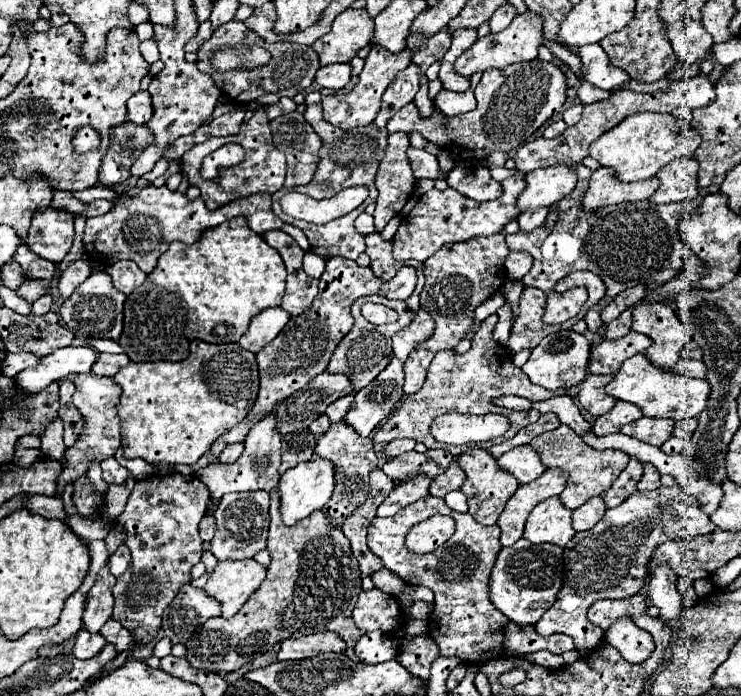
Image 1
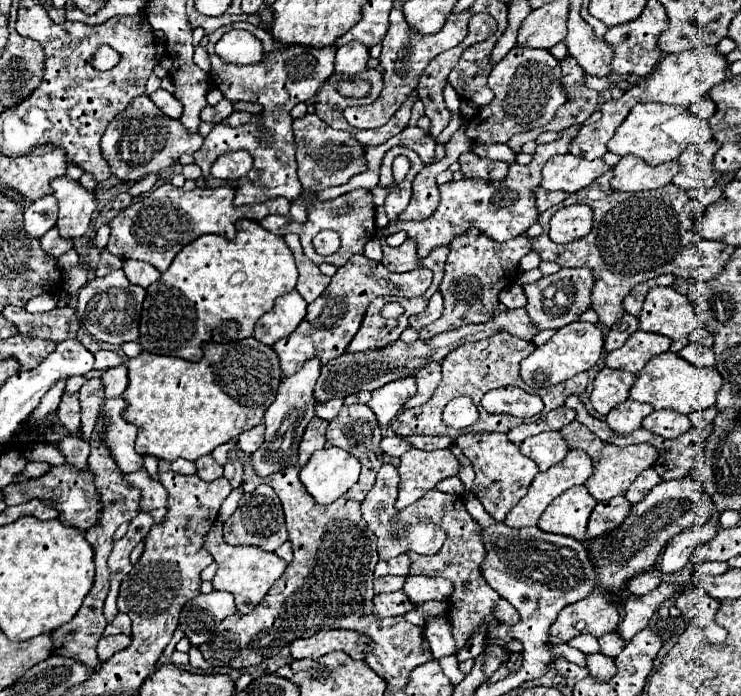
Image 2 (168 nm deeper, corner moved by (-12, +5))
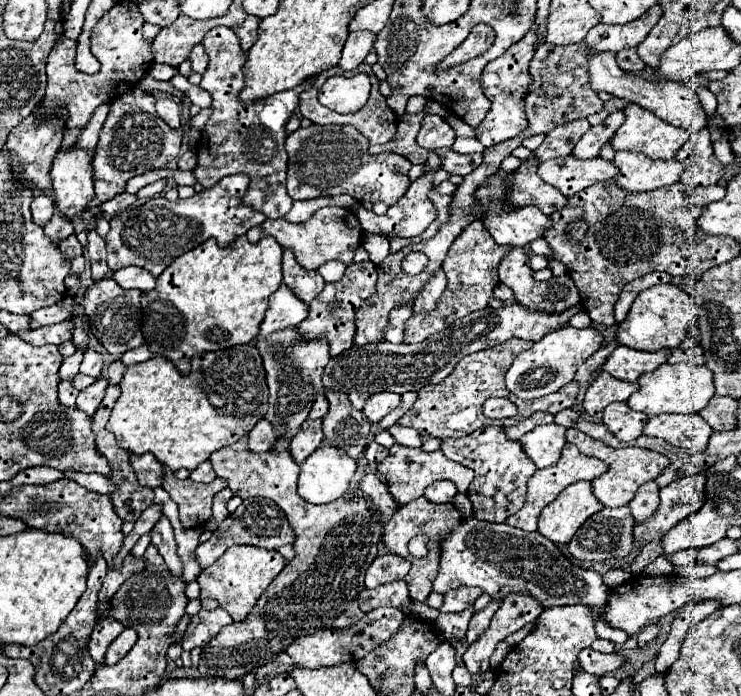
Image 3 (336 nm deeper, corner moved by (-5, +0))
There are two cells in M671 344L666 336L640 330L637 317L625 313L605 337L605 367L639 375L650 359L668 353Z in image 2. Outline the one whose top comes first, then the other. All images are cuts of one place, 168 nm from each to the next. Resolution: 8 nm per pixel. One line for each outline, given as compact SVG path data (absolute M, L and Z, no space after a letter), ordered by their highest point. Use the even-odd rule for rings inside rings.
M625 313L620 321L610 327L610 331L605 337L603 353L609 353L624 346L629 336L634 334L638 329L639 323L637 317Z
M638 329L624 346L604 354L605 367L639 375L650 359L668 353L671 344L672 340L666 336Z

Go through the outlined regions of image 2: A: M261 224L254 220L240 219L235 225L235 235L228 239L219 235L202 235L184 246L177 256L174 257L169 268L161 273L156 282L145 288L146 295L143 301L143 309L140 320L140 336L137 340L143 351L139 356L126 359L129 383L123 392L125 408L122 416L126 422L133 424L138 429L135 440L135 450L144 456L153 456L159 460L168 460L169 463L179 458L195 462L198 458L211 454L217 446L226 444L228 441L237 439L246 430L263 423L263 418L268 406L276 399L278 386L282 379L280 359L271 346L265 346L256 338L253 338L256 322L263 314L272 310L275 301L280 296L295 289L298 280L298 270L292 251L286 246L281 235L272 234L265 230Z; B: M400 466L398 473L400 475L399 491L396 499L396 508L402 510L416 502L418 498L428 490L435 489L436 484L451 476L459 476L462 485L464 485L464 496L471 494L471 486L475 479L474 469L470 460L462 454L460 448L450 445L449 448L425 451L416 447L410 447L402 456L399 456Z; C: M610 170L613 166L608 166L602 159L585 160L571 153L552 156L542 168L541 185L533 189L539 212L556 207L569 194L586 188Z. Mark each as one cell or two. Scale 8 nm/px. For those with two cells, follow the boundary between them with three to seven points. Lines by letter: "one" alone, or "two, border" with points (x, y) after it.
A: two, border (252, 337), (227, 342), (205, 342), (201, 346), (202, 356), (197, 361), (143, 351)
B: two, border (448, 449), (459, 461), (457, 475)
C: two, border (541, 184), (548, 191), (561, 189), (568, 194)

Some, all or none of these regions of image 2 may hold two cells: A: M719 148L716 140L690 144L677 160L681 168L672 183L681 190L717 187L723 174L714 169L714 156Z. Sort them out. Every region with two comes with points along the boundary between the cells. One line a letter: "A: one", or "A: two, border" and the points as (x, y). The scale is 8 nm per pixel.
A: one

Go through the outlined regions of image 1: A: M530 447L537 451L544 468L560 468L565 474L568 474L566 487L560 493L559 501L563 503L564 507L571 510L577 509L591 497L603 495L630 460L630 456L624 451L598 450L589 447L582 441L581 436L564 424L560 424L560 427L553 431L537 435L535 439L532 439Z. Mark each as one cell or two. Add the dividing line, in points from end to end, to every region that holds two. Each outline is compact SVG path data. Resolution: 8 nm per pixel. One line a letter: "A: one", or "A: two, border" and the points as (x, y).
A: one

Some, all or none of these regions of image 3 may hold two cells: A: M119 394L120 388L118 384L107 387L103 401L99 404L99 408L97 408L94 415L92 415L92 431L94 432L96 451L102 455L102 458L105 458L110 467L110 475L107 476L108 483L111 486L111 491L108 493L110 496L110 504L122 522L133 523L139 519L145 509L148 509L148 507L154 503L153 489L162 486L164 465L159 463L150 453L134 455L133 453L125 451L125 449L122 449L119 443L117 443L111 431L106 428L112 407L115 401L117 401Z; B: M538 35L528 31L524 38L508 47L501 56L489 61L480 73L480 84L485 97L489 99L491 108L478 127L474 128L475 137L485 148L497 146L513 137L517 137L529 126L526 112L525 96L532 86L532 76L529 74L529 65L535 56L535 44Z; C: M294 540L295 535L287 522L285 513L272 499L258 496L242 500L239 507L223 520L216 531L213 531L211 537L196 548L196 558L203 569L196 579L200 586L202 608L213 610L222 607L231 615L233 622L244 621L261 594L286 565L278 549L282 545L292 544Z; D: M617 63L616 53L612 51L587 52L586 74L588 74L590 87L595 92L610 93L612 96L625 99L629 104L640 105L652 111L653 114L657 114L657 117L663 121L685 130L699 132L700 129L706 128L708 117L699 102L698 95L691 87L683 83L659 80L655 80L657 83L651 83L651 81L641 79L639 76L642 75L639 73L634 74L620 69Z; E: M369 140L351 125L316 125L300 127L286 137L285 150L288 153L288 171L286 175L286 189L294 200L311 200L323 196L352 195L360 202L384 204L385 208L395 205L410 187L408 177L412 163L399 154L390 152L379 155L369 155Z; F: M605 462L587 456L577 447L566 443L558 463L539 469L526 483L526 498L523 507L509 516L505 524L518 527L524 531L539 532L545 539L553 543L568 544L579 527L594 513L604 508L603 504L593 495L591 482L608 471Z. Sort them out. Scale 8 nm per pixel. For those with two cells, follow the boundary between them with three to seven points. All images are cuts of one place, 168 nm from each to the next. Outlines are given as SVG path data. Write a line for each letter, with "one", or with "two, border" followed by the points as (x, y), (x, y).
A: two, border (128, 452), (128, 462), (136, 480), (141, 485), (152, 489)
B: one
C: two, border (277, 550), (251, 544), (233, 544), (203, 570)
D: one
E: one
F: two, border (589, 481), (578, 480), (566, 486), (538, 514), (537, 530)

